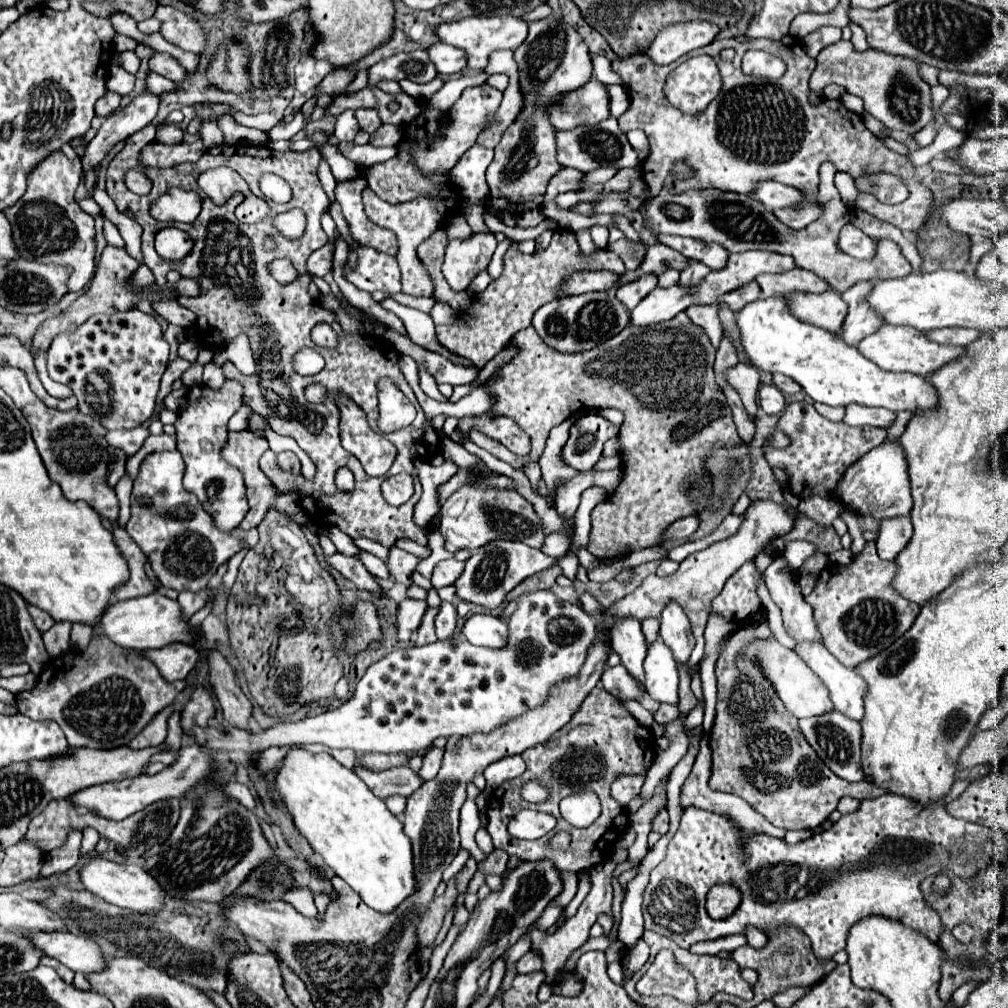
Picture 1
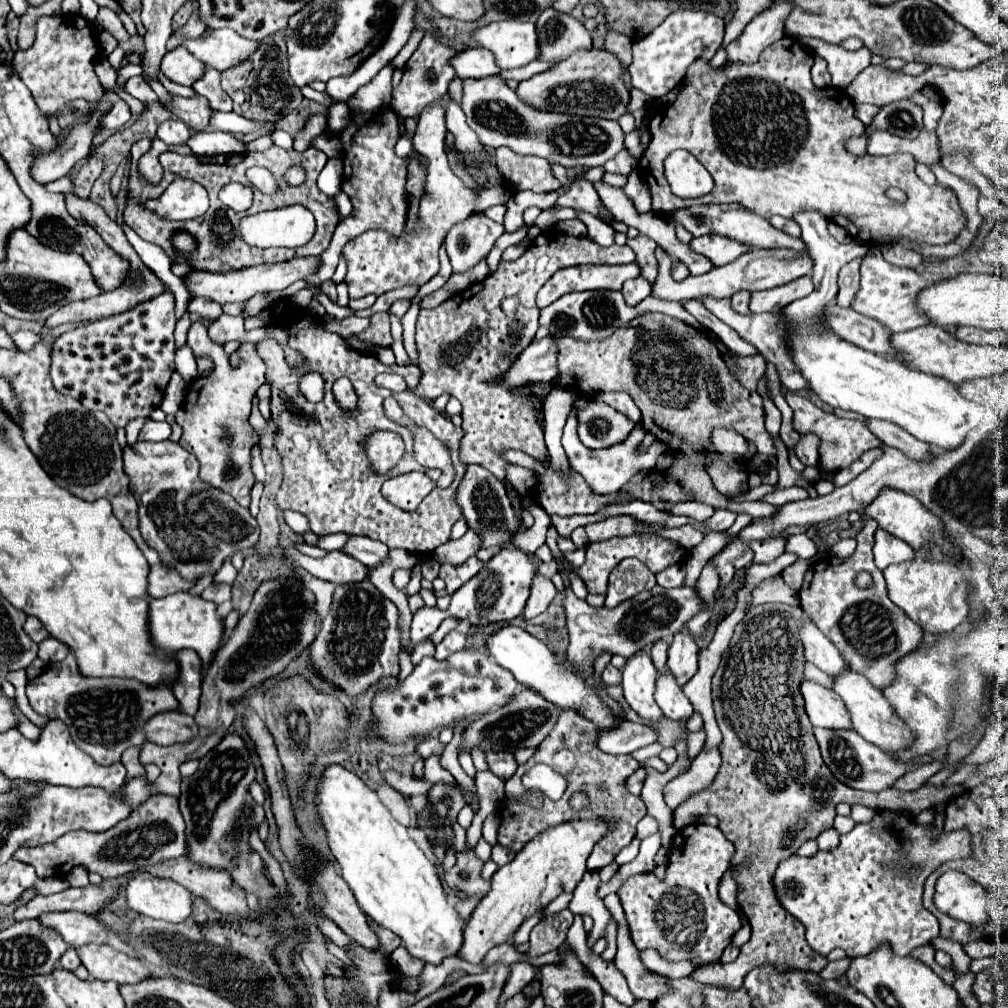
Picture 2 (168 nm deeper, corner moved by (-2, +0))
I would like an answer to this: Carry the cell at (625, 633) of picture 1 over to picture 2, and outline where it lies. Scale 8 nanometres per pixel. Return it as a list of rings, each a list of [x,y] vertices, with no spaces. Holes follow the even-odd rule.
[[[646,651],[636,653],[636,657],[630,657],[624,667],[624,699],[642,719],[650,723],[658,723],[662,719],[662,711],[654,701],[656,677],[658,671]]]

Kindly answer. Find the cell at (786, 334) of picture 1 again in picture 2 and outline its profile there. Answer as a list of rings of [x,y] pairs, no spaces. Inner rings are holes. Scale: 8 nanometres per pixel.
[[[798,213],[794,219],[802,227],[802,241],[814,259],[814,291],[808,297],[782,309],[782,313],[790,325],[790,355],[796,361],[800,373],[810,381],[810,389],[836,409],[848,409],[870,419],[890,421],[912,433],[916,439],[928,445],[936,445],[944,451],[952,451],[962,445],[968,431],[982,421],[982,405],[964,399],[956,385],[942,377],[922,373],[890,357],[868,353],[822,327],[822,309],[838,293],[838,271],[854,257],[868,253],[868,247],[860,245],[858,241],[848,245],[838,243],[828,233],[828,221],[820,217],[820,213]]]

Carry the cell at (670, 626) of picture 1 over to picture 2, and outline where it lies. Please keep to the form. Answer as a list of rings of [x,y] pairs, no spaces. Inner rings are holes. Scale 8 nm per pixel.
[[[680,631],[672,637],[668,649],[668,669],[676,683],[684,687],[698,671],[698,647],[688,631]]]

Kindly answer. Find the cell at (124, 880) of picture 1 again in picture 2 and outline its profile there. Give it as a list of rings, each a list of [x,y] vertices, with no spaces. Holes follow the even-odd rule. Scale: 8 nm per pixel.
[[[138,873],[128,885],[128,907],[152,919],[182,923],[192,913],[192,893],[172,879]]]

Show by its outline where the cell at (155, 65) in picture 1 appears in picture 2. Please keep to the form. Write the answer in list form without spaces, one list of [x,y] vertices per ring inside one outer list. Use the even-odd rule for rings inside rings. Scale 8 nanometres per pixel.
[[[178,47],[164,55],[162,71],[170,81],[192,87],[206,73],[206,65],[192,57],[192,53],[188,53],[184,47]]]

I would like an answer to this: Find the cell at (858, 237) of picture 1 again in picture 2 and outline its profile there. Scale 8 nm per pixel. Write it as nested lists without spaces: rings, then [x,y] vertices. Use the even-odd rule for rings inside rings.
[[[870,251],[864,257],[862,267],[860,267],[860,291],[856,295],[852,309],[862,313],[862,315],[878,319],[880,323],[888,325],[888,329],[892,329],[892,333],[930,325],[928,317],[924,313],[920,313],[920,309],[916,307],[918,293],[930,285],[934,285],[934,281],[920,277],[916,269],[890,265],[888,261],[884,261],[880,251]]]

